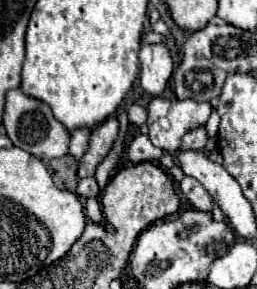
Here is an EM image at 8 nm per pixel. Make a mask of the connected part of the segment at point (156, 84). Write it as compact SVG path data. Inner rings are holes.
M142 45L140 63L142 63L142 71L140 71L142 89L150 93L152 97L162 95L174 71L174 63L168 53L168 47L166 45Z

